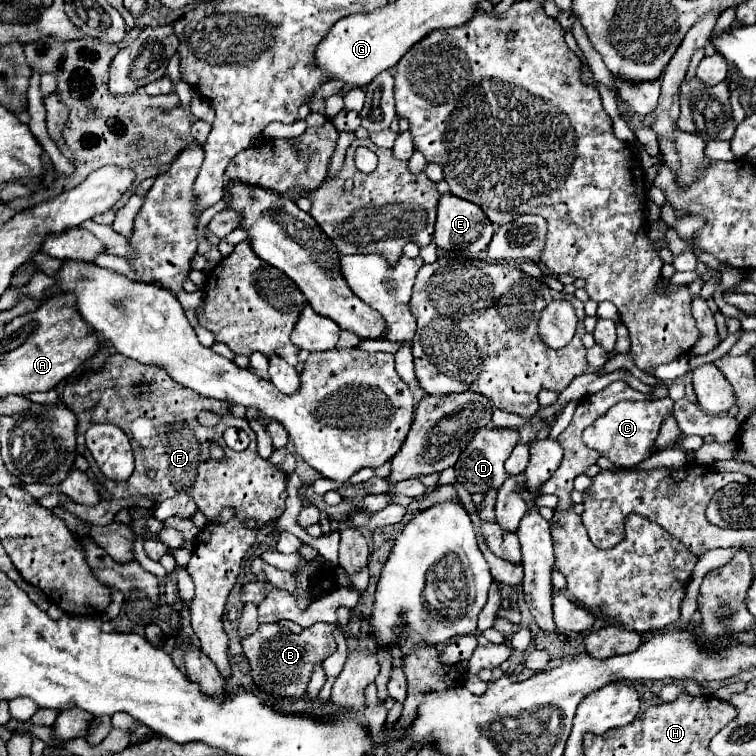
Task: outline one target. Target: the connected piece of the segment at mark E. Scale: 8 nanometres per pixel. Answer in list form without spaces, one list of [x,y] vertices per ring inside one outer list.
[[[446,193],[440,197],[438,221],[436,221],[436,233],[434,233],[434,243],[440,249],[466,251],[470,255],[478,255],[488,247],[492,235],[494,235],[494,225],[490,223],[490,219],[484,215],[484,211],[478,205],[464,201],[452,193]]]

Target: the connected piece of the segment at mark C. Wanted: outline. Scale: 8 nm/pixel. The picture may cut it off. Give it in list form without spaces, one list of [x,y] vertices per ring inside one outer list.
[[[662,399],[662,401],[620,401],[614,407],[608,409],[606,415],[598,417],[582,435],[584,443],[590,449],[596,449],[600,455],[608,457],[614,465],[632,469],[640,461],[652,455],[654,441],[658,437],[660,425],[664,417],[672,411],[672,401]]]

